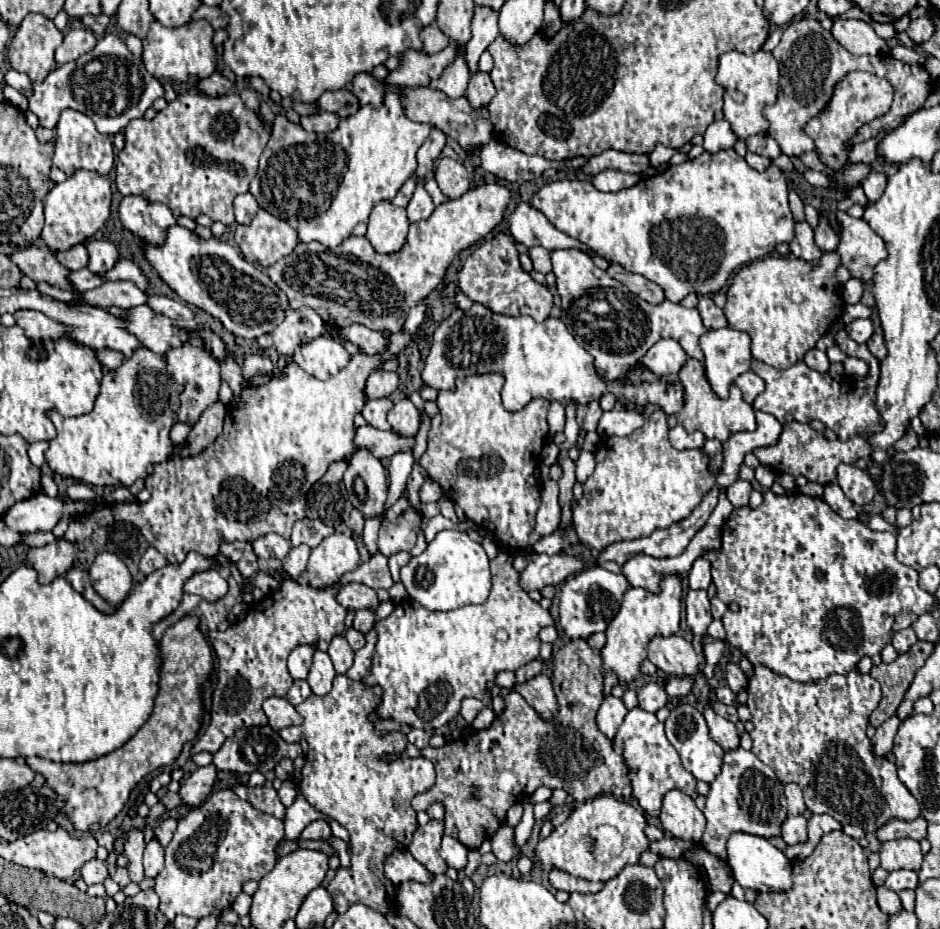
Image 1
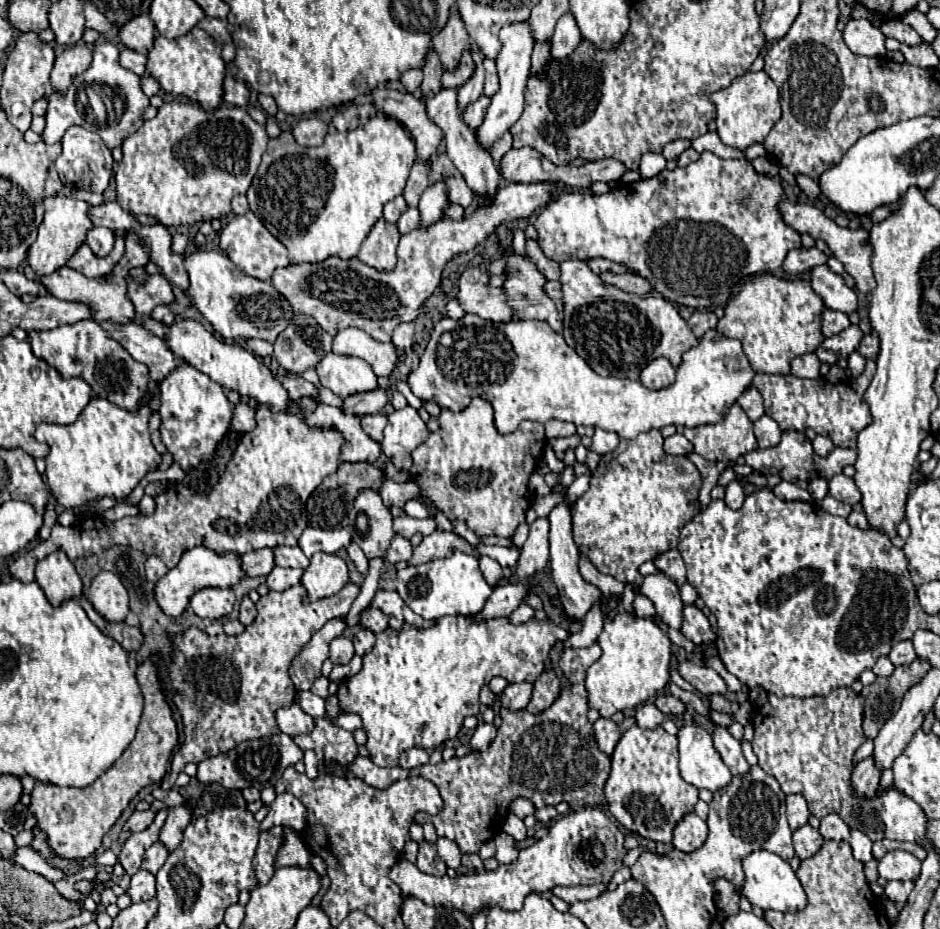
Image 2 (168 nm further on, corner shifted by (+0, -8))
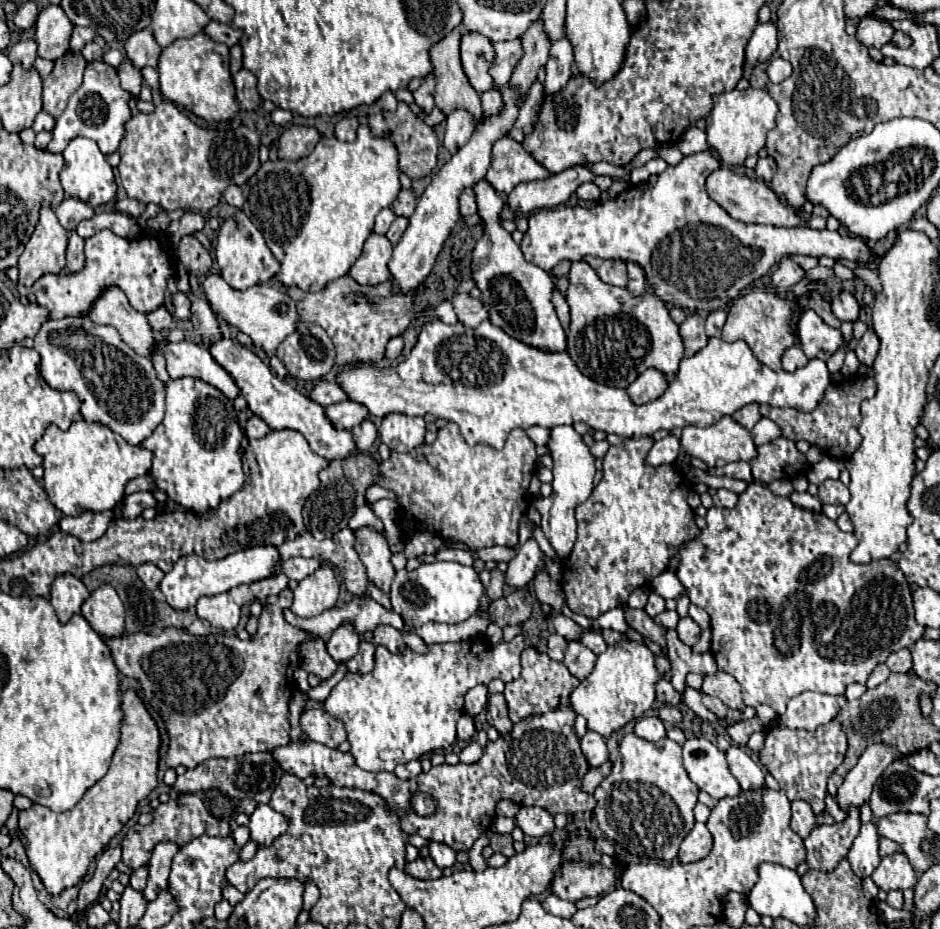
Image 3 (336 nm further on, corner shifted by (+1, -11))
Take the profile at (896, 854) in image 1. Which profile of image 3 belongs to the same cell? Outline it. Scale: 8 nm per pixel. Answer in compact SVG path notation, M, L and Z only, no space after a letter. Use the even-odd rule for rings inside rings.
M896 852L882 858L880 866L872 872L872 880L882 890L908 890L918 882L918 874L914 872L906 854Z

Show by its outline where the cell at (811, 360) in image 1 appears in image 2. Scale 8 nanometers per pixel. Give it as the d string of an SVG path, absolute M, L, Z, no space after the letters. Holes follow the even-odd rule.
M805 353L803 357L795 357L795 361L791 361L791 375L801 379L817 379L819 365L821 363L815 357L815 353Z

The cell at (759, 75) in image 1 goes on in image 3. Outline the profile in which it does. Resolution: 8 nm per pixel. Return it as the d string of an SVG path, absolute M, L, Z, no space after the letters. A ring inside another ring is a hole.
M762 88L730 90L714 96L714 108L706 118L706 134L712 150L720 154L724 164L736 166L742 164L748 156L758 154L766 144L766 134L776 126L778 104Z

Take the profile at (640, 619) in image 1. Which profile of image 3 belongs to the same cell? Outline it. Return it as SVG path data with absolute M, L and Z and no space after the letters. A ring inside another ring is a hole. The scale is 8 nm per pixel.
M624 636L624 640L608 646L606 652L598 654L592 674L584 678L578 688L572 690L570 704L576 714L582 714L588 720L588 730L594 730L608 738L612 730L618 730L626 722L640 718L654 706L656 682L660 678L662 676L656 668L654 652L646 644Z

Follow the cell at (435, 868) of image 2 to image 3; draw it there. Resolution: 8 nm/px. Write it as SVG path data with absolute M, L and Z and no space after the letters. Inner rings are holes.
M418 858L414 862L408 862L404 868L406 874L420 878L420 880L428 880L428 878L440 878L442 870L434 864L432 858Z

